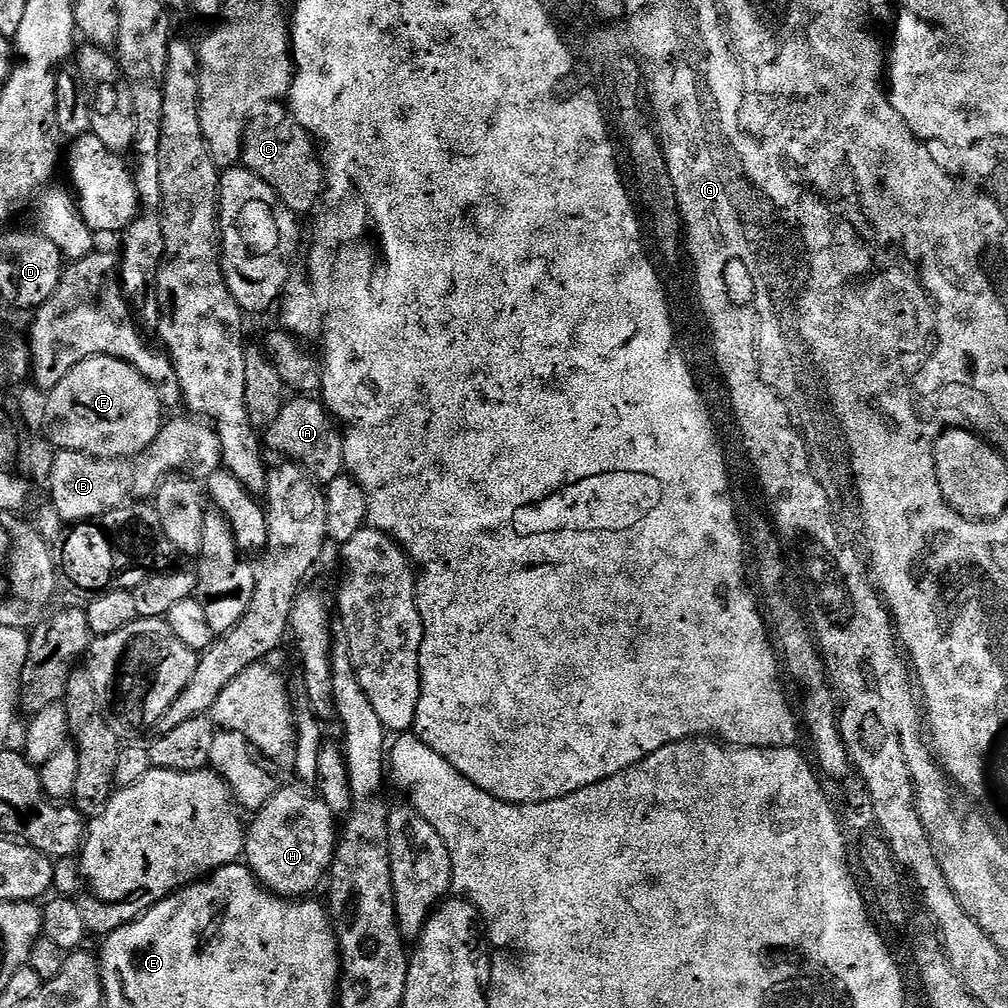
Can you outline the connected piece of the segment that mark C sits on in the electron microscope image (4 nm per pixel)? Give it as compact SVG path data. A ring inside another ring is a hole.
M268 102L263 107L264 113L253 115L244 129L244 145L240 148L243 167L270 185L292 212L315 213L326 187L324 161L318 145L283 103Z

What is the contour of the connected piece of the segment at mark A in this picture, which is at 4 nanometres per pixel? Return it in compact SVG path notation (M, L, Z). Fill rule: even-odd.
M308 394L289 399L276 421L267 429L266 435L269 453L281 452L284 455L281 457L295 462L321 485L327 486L334 478L345 475L344 433L319 399Z

